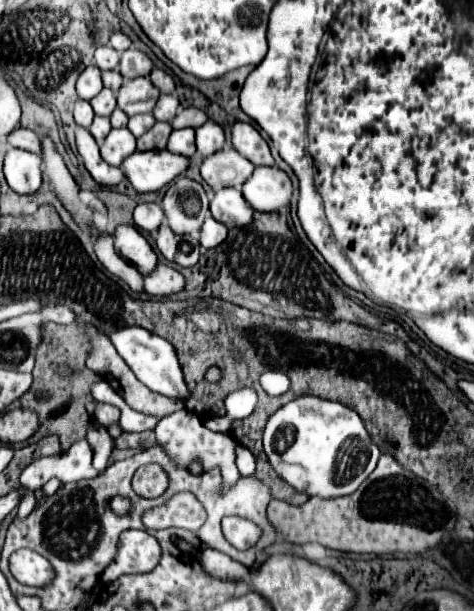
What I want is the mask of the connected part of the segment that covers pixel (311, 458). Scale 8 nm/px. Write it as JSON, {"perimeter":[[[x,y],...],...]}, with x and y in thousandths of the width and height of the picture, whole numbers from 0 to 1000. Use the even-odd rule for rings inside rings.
{"perimeter":[[[635,648],[614,655],[610,661],[593,664],[584,674],[576,674],[563,684],[559,704],[555,704],[555,736],[563,743],[563,753],[572,766],[584,773],[584,779],[618,795],[627,805],[639,805],[648,812],[673,812],[673,815],[715,815],[745,809],[766,786],[791,769],[795,750],[800,750],[800,730],[783,723],[778,710],[770,707],[762,687],[749,681],[736,684],[732,674],[745,674],[728,661],[665,651],[665,648]]]}

